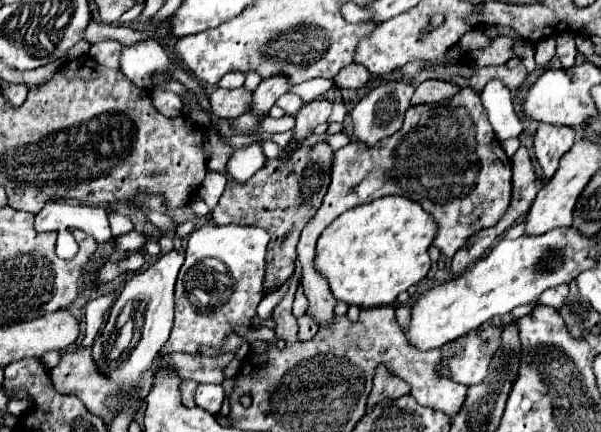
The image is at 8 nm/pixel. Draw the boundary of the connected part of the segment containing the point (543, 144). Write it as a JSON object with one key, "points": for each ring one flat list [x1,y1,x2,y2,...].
{"points":[[539,124,535,134,535,158,543,168,543,178,551,180,559,168,561,156,565,156,573,142,577,130,575,128,561,128,553,124]]}

